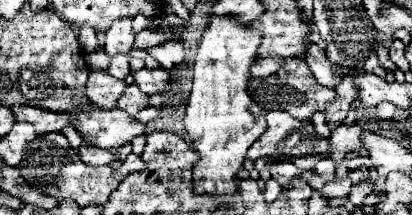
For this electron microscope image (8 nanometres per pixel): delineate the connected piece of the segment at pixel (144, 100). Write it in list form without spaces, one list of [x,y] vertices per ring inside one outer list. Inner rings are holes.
[[[132,83],[132,85],[126,87],[124,95],[118,99],[116,107],[128,111],[130,115],[136,115],[140,109],[148,107],[148,95],[144,95],[144,93],[138,89],[138,85]]]

